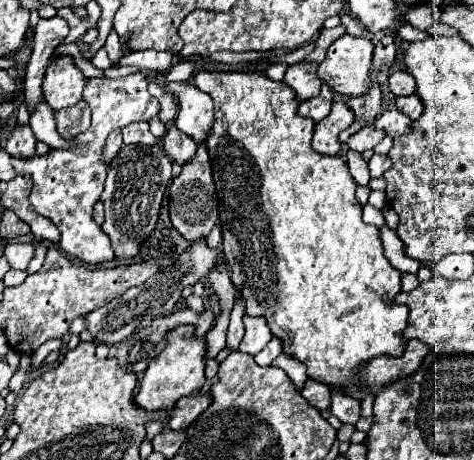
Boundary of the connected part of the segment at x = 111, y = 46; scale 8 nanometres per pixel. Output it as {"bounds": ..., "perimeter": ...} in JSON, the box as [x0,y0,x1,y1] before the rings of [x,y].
{"bounds":[104,32,124,64],"perimeter":[[[112,32],[112,36],[108,36],[108,42],[106,42],[104,48],[106,48],[106,52],[108,52],[108,56],[110,56],[110,60],[112,60],[114,64],[118,64],[120,58],[124,56],[124,48],[122,48],[120,38],[118,38],[116,32]]]}

